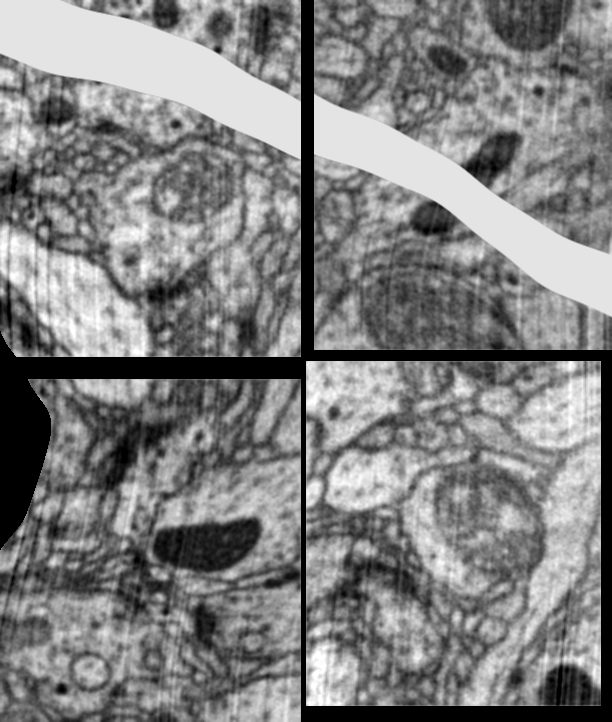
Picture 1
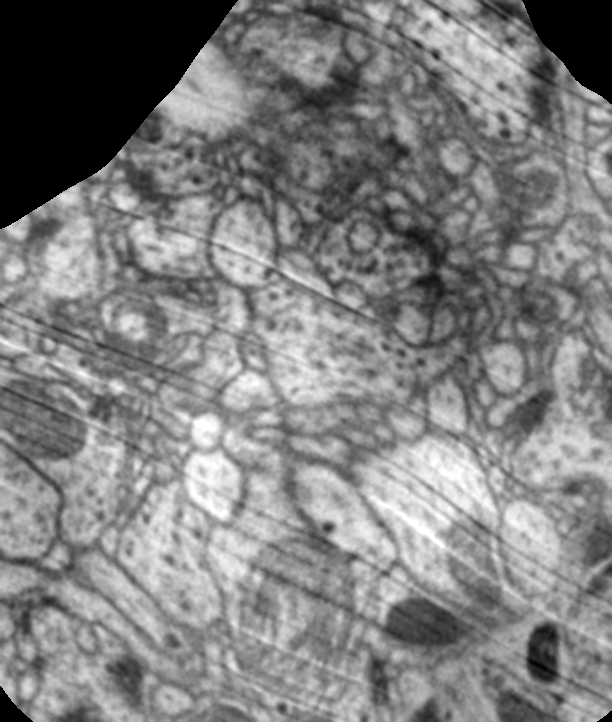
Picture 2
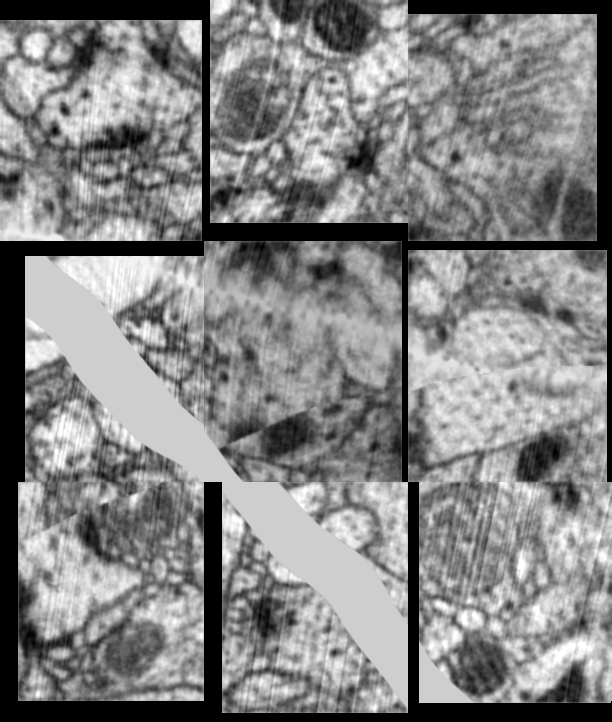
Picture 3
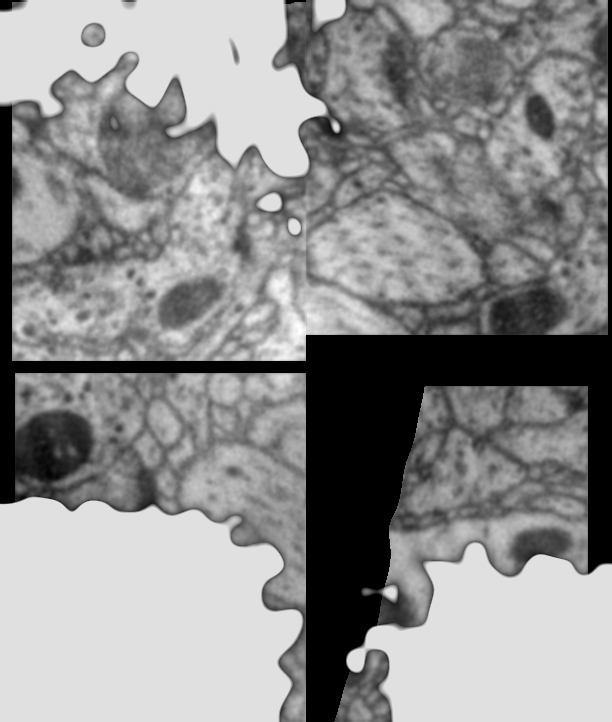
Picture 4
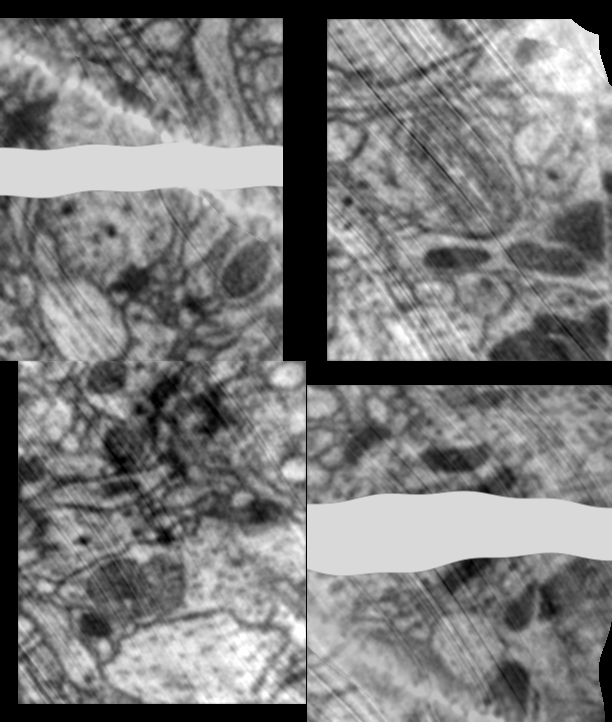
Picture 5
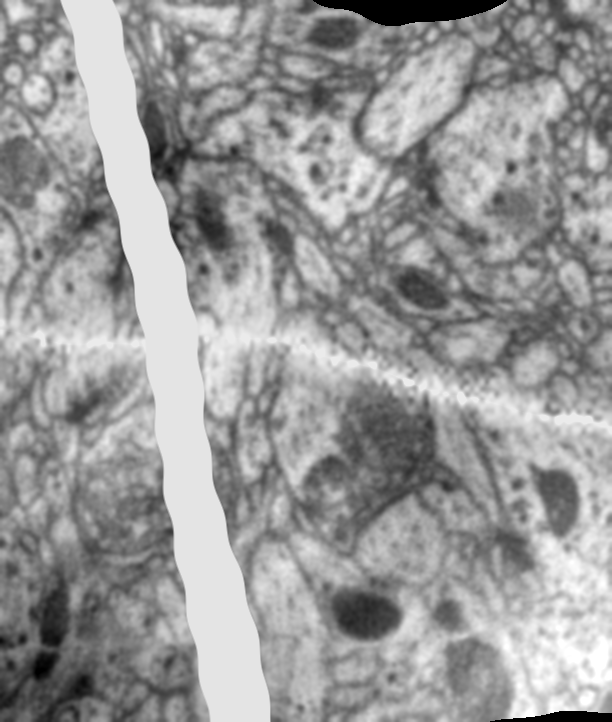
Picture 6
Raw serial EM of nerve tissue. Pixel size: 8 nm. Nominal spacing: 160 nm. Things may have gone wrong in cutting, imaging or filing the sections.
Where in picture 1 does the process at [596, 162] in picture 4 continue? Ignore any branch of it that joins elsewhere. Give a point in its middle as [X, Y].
[362, 482]

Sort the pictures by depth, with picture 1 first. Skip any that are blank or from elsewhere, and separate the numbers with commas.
1, 6, 5, 2, 3, 4

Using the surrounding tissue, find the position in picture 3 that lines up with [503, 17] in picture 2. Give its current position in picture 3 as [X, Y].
[98, 39]

